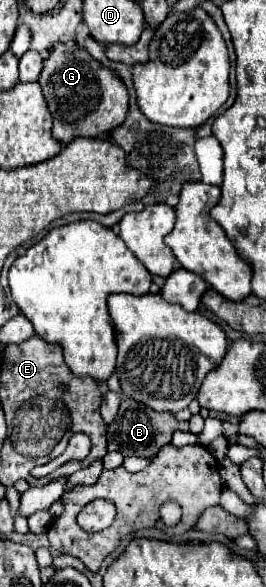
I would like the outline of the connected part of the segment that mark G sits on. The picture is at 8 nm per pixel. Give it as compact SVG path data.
M54 46L42 64L38 84L52 114L52 136L68 144L74 138L104 138L118 128L128 112L128 92L122 78L94 60L84 48Z

